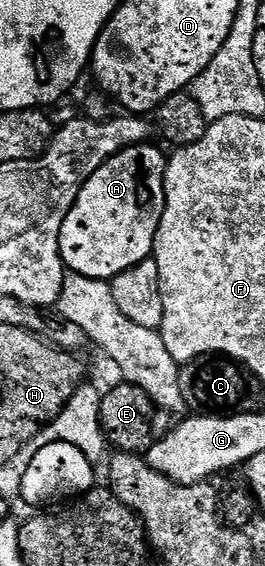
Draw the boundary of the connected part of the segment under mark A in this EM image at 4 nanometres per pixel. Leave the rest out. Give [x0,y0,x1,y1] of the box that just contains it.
[60,142,168,281]

